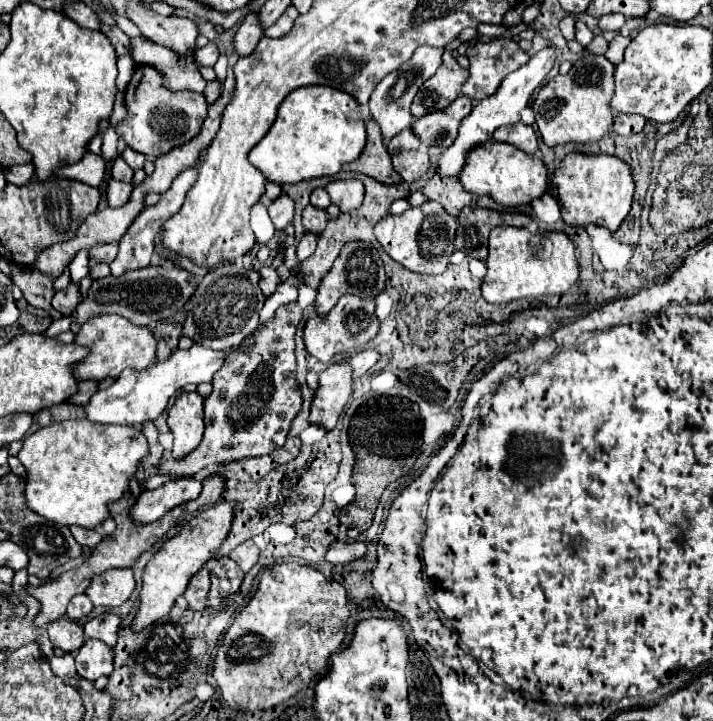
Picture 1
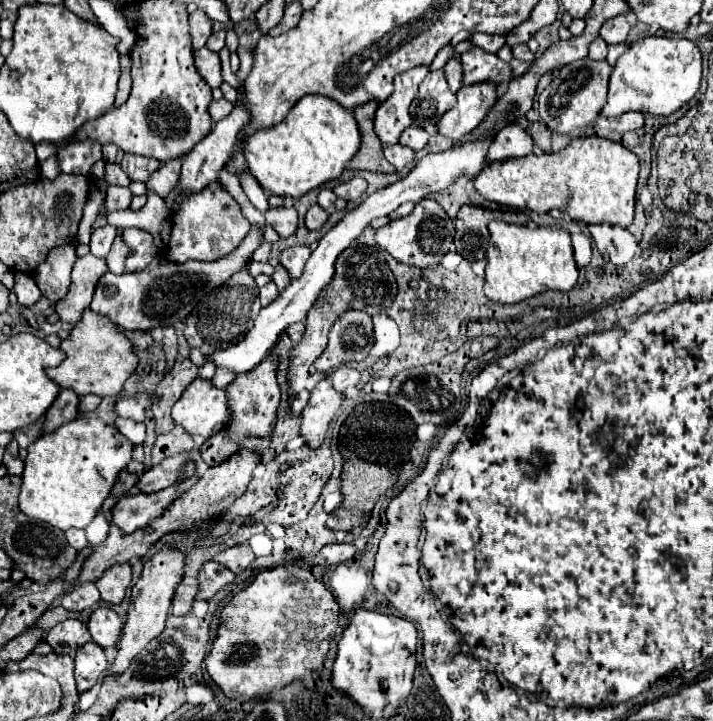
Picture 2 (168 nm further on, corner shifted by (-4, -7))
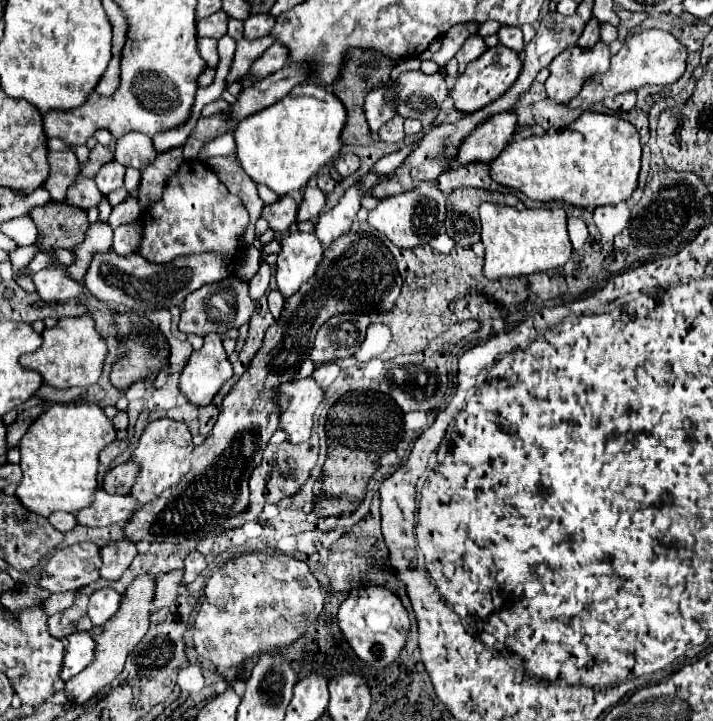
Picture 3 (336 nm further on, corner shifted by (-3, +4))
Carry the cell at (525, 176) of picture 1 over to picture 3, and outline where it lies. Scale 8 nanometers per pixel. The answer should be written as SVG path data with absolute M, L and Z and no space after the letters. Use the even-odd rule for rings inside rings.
M583 112L570 125L571 127L565 132L547 132L543 136L531 136L513 142L491 162L491 178L503 186L523 192L525 196L536 202L557 200L570 202L577 208L589 208L589 206L595 208L595 206L619 204L627 200L637 188L637 180L631 180L631 176L639 176L639 166L641 166L641 144L639 144L637 128L619 116L599 114L599 112Z

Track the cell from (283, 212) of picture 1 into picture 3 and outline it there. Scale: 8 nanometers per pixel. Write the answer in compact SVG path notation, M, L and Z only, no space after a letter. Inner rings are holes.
M283 196L277 202L263 208L261 216L275 232L285 232L297 220L297 202L291 196Z

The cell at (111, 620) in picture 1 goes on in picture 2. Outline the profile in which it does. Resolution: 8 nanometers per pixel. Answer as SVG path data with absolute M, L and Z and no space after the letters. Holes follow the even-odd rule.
M98 607L90 615L88 629L90 629L92 641L98 643L100 647L104 649L116 647L118 637L122 633L122 617L110 607Z

